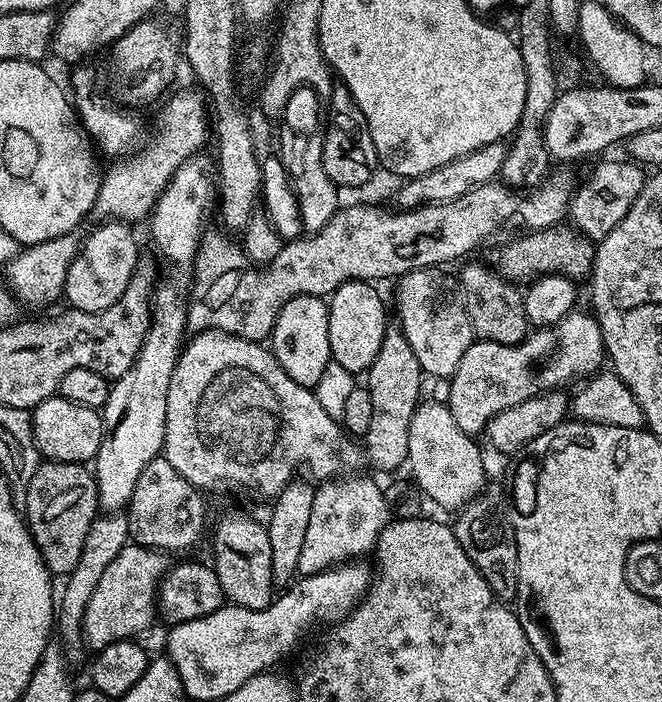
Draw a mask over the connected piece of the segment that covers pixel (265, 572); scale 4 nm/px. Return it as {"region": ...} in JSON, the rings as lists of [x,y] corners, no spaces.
{"region":[[[232,512],[216,528],[212,536],[211,563],[222,582],[225,597],[243,608],[262,610],[274,600],[270,538],[265,521],[255,520],[248,512]]]}

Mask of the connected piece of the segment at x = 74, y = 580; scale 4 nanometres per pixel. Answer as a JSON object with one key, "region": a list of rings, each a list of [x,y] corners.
{"region":[[[108,510],[97,515],[96,521],[90,526],[90,534],[86,534],[86,542],[82,542],[82,554],[78,557],[78,566],[68,573],[63,581],[64,593],[58,596],[58,636],[68,644],[80,644],[82,640],[82,625],[86,606],[90,602],[90,594],[94,594],[106,566],[118,558],[118,554],[129,544],[128,518],[123,511]]]}

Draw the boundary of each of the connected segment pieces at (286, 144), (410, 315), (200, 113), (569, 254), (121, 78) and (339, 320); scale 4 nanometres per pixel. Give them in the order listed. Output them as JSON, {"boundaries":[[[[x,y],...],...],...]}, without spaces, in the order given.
{"boundaries":[[[[305,86],[290,94],[290,102],[286,102],[282,117],[284,129],[280,132],[281,148],[278,149],[280,161],[298,198],[298,210],[302,210],[304,232],[308,234],[322,230],[322,226],[326,226],[342,206],[341,189],[332,181],[330,174],[326,174],[326,166],[322,162],[326,124],[322,116],[320,120],[320,96],[316,92],[319,91],[315,87]]],[[[418,268],[399,277],[396,308],[400,311],[398,326],[406,334],[410,348],[420,363],[421,373],[451,378],[462,362],[462,354],[474,342],[472,322],[459,295],[452,296],[454,284],[436,268]]],[[[199,91],[175,92],[163,101],[164,109],[160,112],[158,132],[154,139],[138,152],[133,151],[127,158],[113,163],[116,165],[109,172],[107,169],[103,173],[94,209],[95,215],[100,215],[100,218],[123,218],[128,222],[140,220],[143,216],[144,219],[151,217],[152,208],[158,202],[162,190],[166,190],[170,178],[174,178],[178,166],[182,166],[182,162],[186,162],[203,149],[200,147],[207,142],[208,134],[210,138],[209,105]]],[[[564,227],[541,228],[517,235],[520,237],[510,241],[494,261],[500,275],[509,282],[528,282],[550,272],[559,272],[573,278],[587,277],[592,270],[592,260],[596,257],[596,244],[583,232],[577,232],[575,227]]],[[[156,19],[140,20],[111,45],[113,92],[111,95],[121,105],[148,104],[156,99],[159,101],[173,87],[171,84],[176,76],[178,64],[182,62],[184,38],[180,30],[177,31]]],[[[348,280],[338,286],[328,300],[332,358],[354,374],[367,373],[374,358],[378,358],[378,350],[382,350],[384,335],[390,327],[390,320],[384,313],[384,300],[376,288],[379,287],[367,280]]]]}

